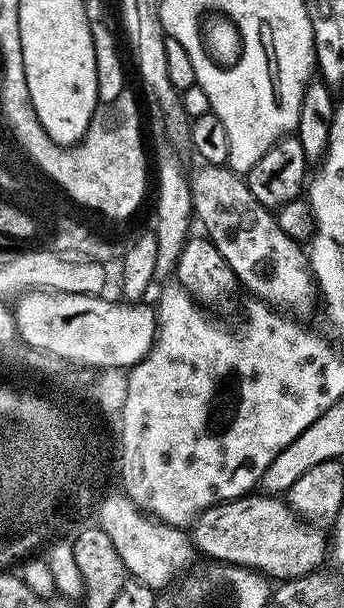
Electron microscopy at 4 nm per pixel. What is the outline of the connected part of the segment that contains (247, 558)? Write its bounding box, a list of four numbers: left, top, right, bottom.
[190,495,328,582]

